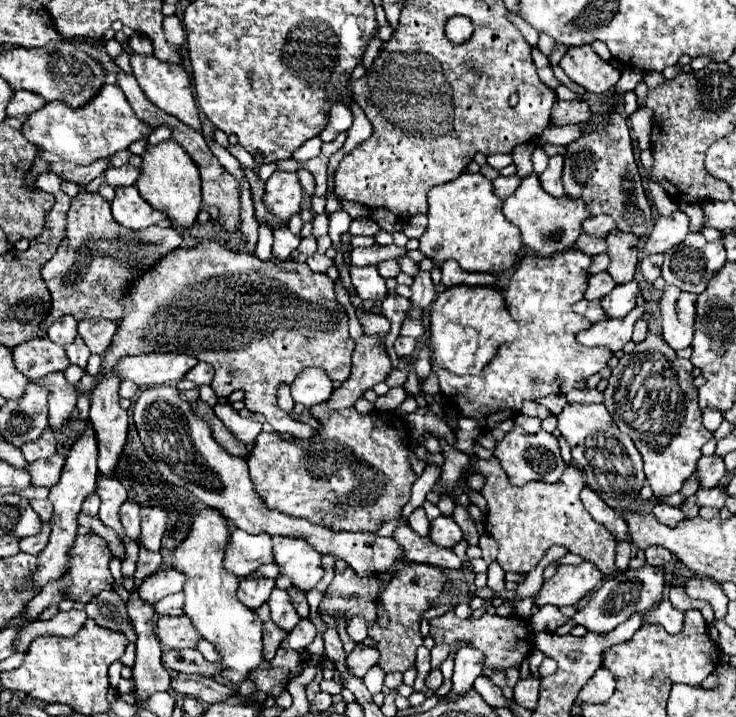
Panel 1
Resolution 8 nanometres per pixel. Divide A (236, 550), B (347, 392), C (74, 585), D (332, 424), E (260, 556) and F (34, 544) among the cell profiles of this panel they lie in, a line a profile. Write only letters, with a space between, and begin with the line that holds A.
A E
B
C
D
F

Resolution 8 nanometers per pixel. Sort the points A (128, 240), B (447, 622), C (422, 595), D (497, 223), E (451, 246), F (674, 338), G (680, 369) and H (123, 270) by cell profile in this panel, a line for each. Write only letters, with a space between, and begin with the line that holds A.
A H
B
C
D E
F
G

